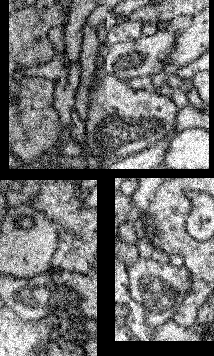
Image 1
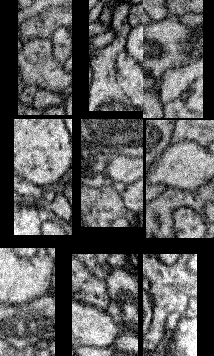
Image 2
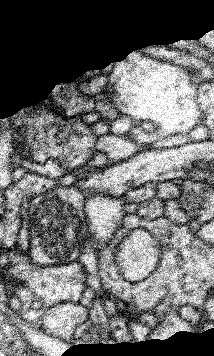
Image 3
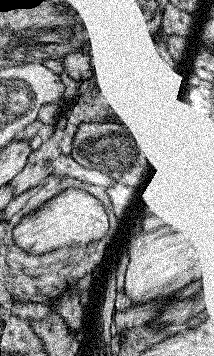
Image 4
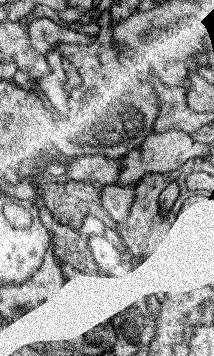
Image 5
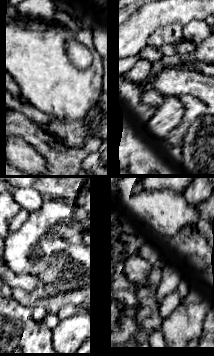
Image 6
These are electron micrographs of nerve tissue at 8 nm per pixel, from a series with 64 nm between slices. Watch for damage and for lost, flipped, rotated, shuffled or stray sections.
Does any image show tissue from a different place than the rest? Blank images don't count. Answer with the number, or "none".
none

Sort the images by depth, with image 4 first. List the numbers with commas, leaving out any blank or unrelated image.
4, 3, 6, 5, 2, 1

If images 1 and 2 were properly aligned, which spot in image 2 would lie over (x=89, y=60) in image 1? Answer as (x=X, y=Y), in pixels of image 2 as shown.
(x=93, y=51)

